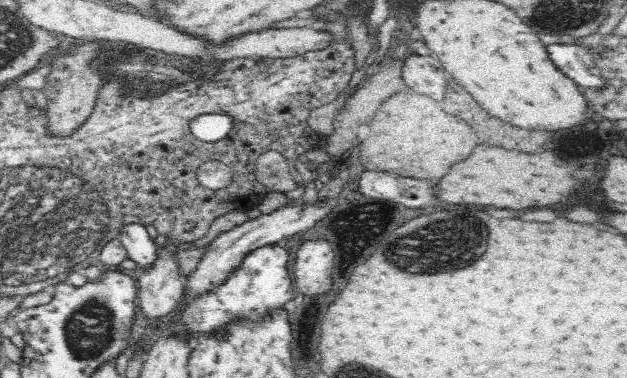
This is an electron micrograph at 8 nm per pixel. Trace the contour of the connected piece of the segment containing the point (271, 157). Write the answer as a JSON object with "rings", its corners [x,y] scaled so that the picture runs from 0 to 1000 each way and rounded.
{"rings":[[[421,402],[408,423],[408,479],[419,492],[424,511],[469,503],[475,489],[475,474],[464,460],[461,426],[447,402]]]}

